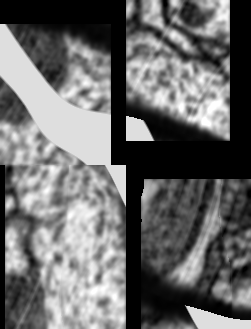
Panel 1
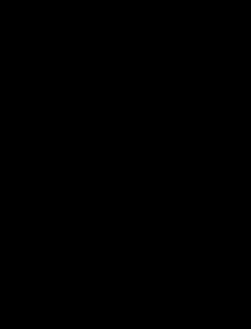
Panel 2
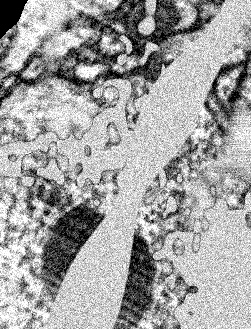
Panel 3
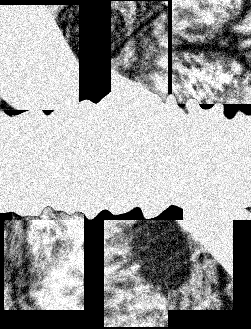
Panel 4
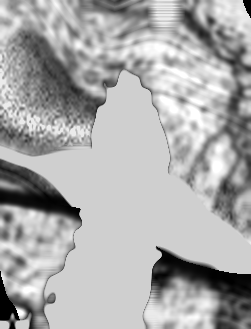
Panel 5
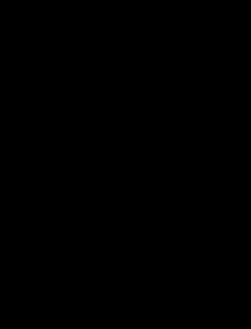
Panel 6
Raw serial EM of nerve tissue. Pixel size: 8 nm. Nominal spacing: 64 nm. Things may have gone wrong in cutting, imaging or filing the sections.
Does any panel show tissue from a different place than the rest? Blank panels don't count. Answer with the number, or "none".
none

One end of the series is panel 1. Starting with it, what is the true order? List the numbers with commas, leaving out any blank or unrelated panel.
1, 3, 4, 5

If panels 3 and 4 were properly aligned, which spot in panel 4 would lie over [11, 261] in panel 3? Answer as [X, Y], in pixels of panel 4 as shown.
[124, 309]

